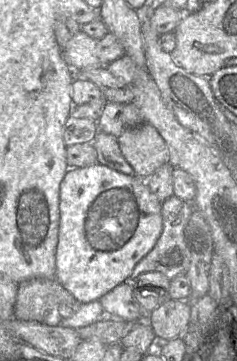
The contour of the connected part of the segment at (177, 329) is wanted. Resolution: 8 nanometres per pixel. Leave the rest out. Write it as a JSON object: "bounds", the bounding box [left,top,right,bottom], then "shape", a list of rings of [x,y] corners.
{"bounds":[148,298,190,341],"shape":[[[169,298],[148,314],[148,322],[159,341],[169,341],[183,335],[190,314],[188,301]]]}

